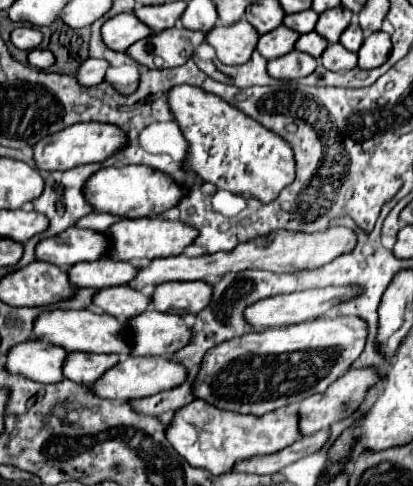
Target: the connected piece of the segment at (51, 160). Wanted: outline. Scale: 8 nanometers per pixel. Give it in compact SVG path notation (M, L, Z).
M75 123L75 125L65 127L59 133L53 133L41 139L33 147L33 157L35 157L37 169L65 171L83 163L105 161L111 153L121 149L121 145L125 145L125 133L121 133L119 127L113 127L109 123Z

